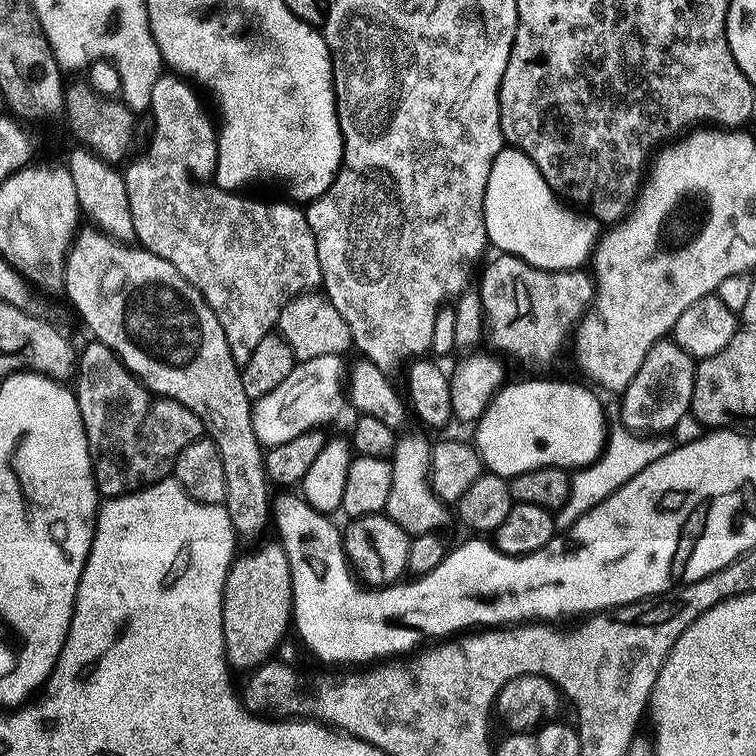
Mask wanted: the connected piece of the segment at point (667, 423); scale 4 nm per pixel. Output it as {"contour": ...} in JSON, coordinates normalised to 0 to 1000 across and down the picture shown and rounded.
{"contour":[[[892,450],[873,451],[860,463],[854,476],[849,481],[849,488],[844,492],[839,505],[823,521],[823,556],[821,562],[833,571],[843,575],[878,577],[886,574],[899,558],[911,552],[915,541],[918,524],[918,511],[921,509],[922,480],[915,471],[907,468],[901,459],[897,459]]]}

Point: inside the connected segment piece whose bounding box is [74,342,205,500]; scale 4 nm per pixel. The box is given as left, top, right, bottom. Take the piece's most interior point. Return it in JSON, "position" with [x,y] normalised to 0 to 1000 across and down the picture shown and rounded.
{"position":[177,579]}

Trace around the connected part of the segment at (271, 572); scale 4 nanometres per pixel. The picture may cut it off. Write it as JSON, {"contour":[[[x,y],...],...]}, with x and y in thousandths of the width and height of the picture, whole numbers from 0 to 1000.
{"contour":[[[345,718],[343,722],[345,725],[339,725],[335,730],[328,730],[324,733],[313,734],[312,742],[307,745],[307,753],[304,759],[299,765],[299,780],[296,782],[296,800],[294,802],[294,828],[296,829],[296,864],[302,866],[302,881],[303,885],[311,886],[312,884],[321,892],[332,892],[344,884],[348,878],[356,877],[361,872],[360,868],[370,856],[376,852],[376,845],[380,844],[381,836],[384,841],[384,832],[389,825],[389,816],[386,812],[386,798],[389,796],[389,780],[386,779],[386,737],[384,734],[382,726],[376,725],[370,720],[349,720]]]}

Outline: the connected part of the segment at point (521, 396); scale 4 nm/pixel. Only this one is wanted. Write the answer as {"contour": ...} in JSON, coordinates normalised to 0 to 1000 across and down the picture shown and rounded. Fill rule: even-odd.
{"contour":[[[746,503],[676,508],[661,515],[627,566],[627,591],[649,628],[681,632],[718,619],[766,622],[779,619],[799,599],[807,560],[799,552],[798,532],[782,512],[750,508]],[[782,587],[784,599],[778,598]]]}

